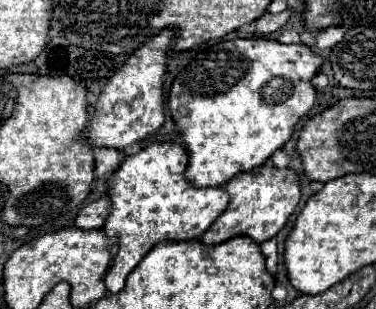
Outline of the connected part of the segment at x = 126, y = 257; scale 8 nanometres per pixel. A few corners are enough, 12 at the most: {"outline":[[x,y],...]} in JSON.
{"outline":[[153,143],[107,179],[101,231],[119,239],[119,293],[161,241],[193,241],[223,187],[185,181],[187,151]]}

